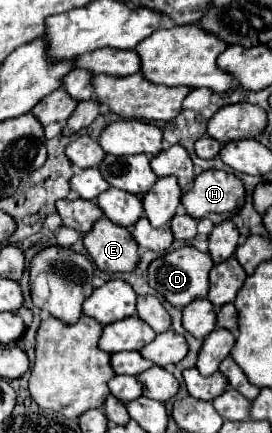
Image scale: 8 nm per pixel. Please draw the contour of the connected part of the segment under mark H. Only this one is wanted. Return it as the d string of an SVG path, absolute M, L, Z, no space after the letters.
M209 169L195 177L193 187L183 193L181 205L193 219L221 223L239 209L241 197L245 197L245 187L239 177L227 171Z

